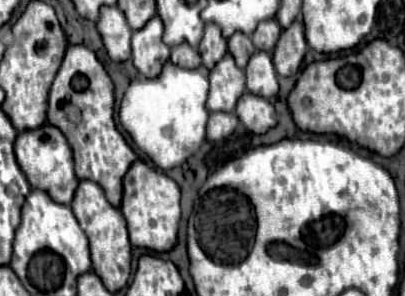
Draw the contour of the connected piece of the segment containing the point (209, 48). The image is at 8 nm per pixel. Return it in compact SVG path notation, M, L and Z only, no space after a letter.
M205 24L205 36L199 44L199 54L205 70L211 70L227 54L227 40L221 36L221 28L217 24Z

